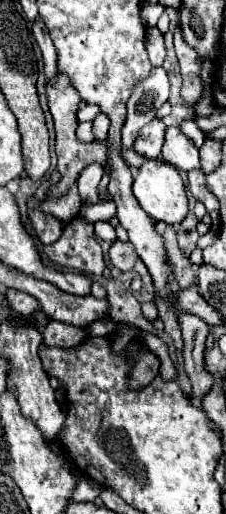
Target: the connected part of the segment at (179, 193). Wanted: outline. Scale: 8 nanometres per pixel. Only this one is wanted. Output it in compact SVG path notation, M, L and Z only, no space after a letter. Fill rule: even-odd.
M150 159L146 161L140 169L138 175L134 177L134 185L132 185L132 193L138 199L140 207L154 219L154 221L164 221L168 225L176 225L180 223L186 213L188 213L188 199L186 199L186 187L182 177L178 175L178 171L158 159Z

